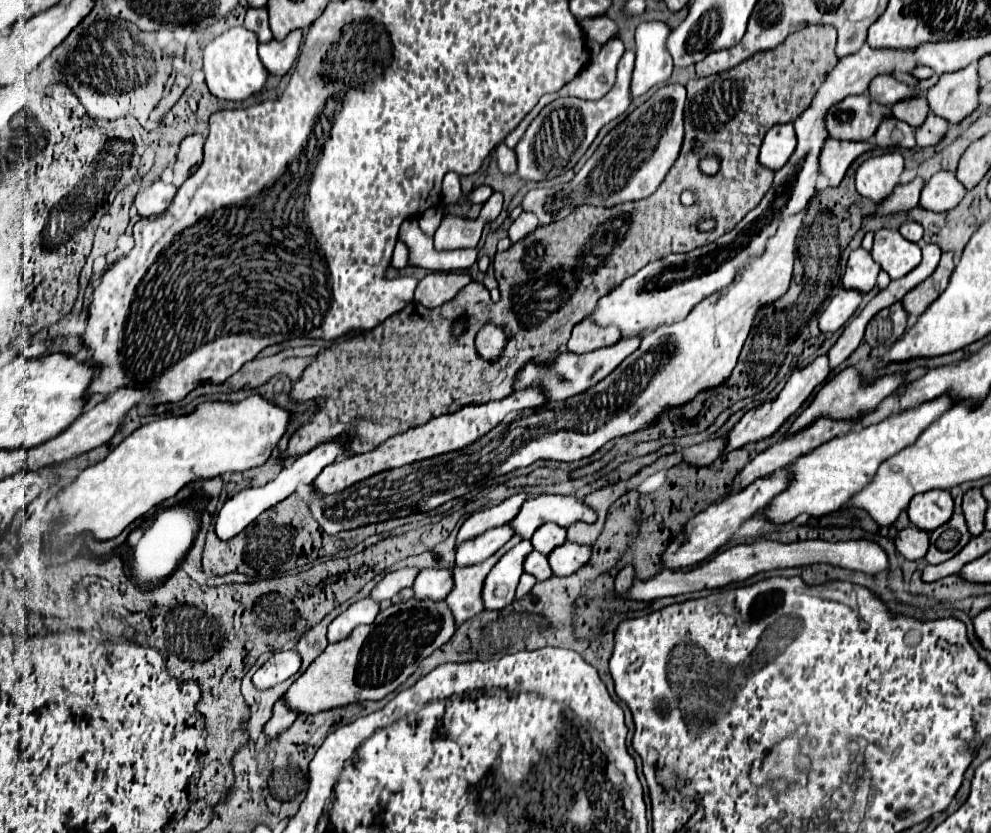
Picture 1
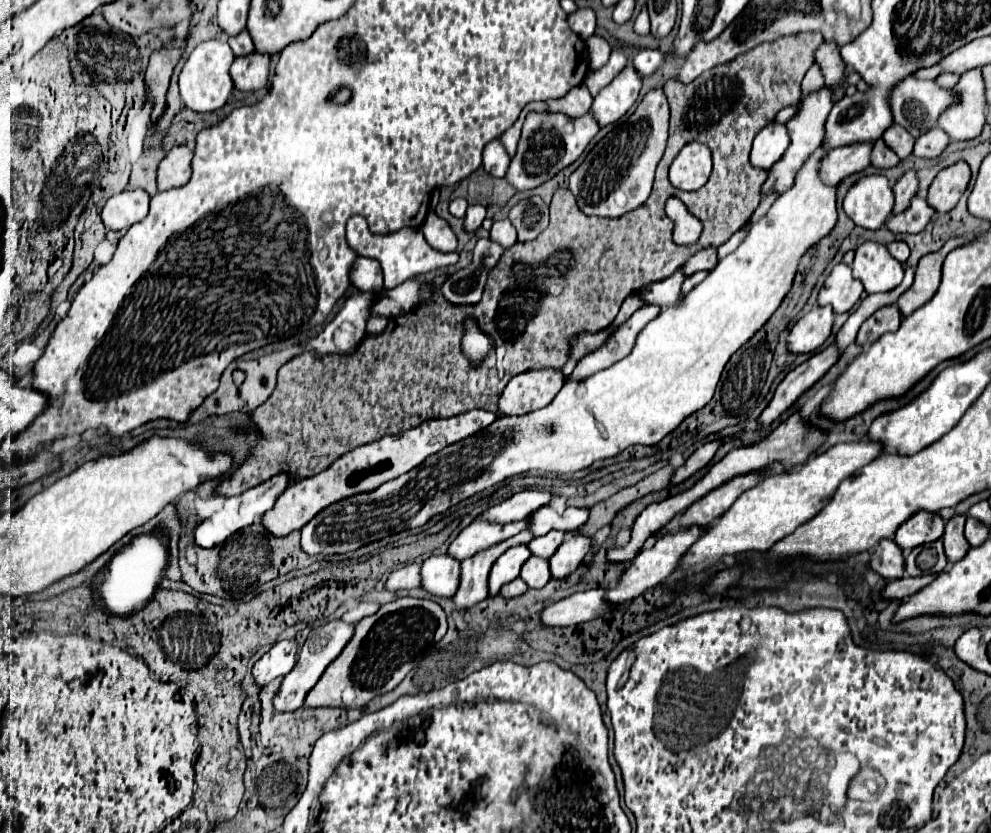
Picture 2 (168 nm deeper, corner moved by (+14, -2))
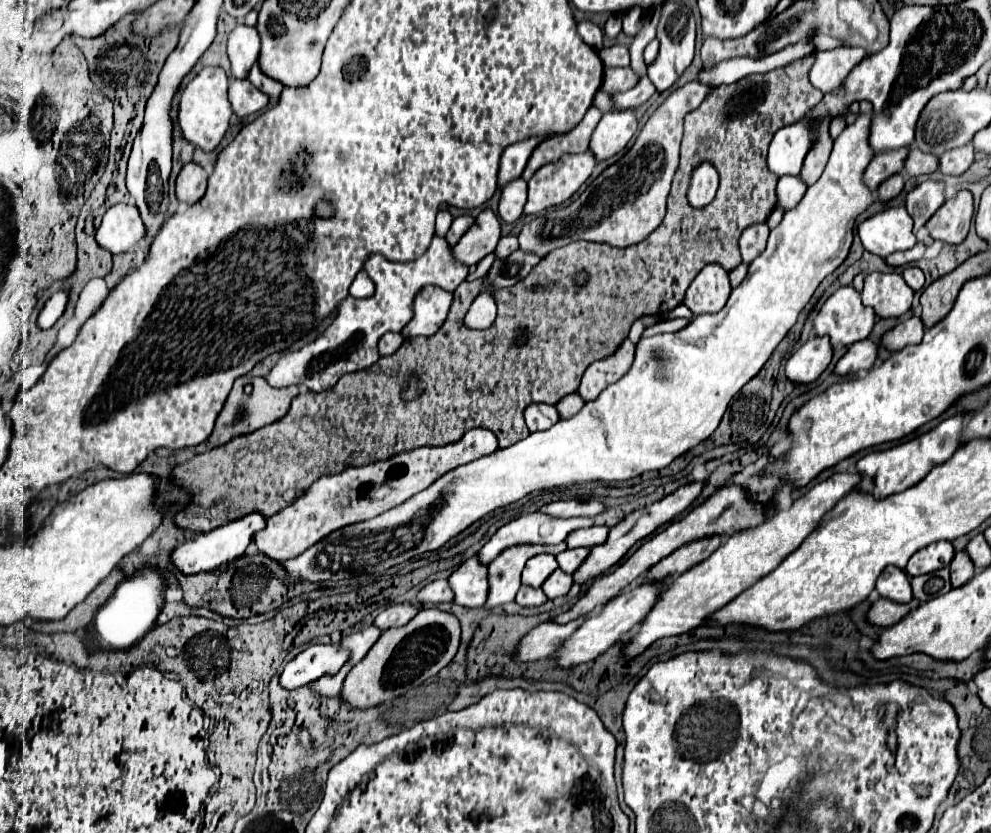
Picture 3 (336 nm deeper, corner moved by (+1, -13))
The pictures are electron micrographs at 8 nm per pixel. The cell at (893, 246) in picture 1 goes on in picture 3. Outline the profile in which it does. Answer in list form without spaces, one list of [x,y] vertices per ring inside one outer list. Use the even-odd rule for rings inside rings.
[[[873,271],[865,277],[865,289],[861,291],[863,305],[875,309],[879,317],[899,317],[909,311],[913,301],[913,289],[899,273]]]

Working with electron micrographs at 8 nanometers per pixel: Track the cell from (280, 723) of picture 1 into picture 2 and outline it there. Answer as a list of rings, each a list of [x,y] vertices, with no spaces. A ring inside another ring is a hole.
[[[332,620],[332,622],[326,622],[324,626],[312,628],[310,634],[308,634],[308,638],[306,638],[306,642],[304,642],[304,646],[302,646],[302,650],[300,650],[296,668],[292,672],[288,672],[288,676],[284,676],[280,692],[274,698],[274,708],[278,712],[288,712],[288,710],[292,712],[292,710],[300,708],[304,704],[306,694],[316,686],[316,682],[322,676],[322,672],[328,668],[328,664],[332,660],[338,658],[338,654],[352,640],[352,636],[354,636],[354,624],[346,624],[342,620]]]

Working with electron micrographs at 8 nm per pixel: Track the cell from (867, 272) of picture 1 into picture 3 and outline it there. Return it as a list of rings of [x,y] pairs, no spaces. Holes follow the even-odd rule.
[[[853,285],[837,289],[815,317],[815,333],[829,335],[833,347],[837,343],[853,345],[869,335],[875,323],[875,311],[861,303]]]

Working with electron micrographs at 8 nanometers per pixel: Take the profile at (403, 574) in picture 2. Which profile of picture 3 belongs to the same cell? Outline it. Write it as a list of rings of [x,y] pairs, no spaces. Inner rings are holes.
[[[435,579],[435,581],[431,581],[431,583],[427,583],[425,587],[419,589],[417,601],[419,603],[427,603],[427,605],[449,603],[449,601],[453,601],[453,593],[451,593],[451,589],[449,589],[445,579]]]

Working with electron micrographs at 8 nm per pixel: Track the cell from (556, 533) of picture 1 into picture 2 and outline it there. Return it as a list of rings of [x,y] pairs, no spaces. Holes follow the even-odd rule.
[[[548,532],[548,536],[538,536],[536,540],[532,540],[532,544],[528,544],[528,548],[534,556],[550,558],[558,550],[562,540],[564,540],[564,532]]]

